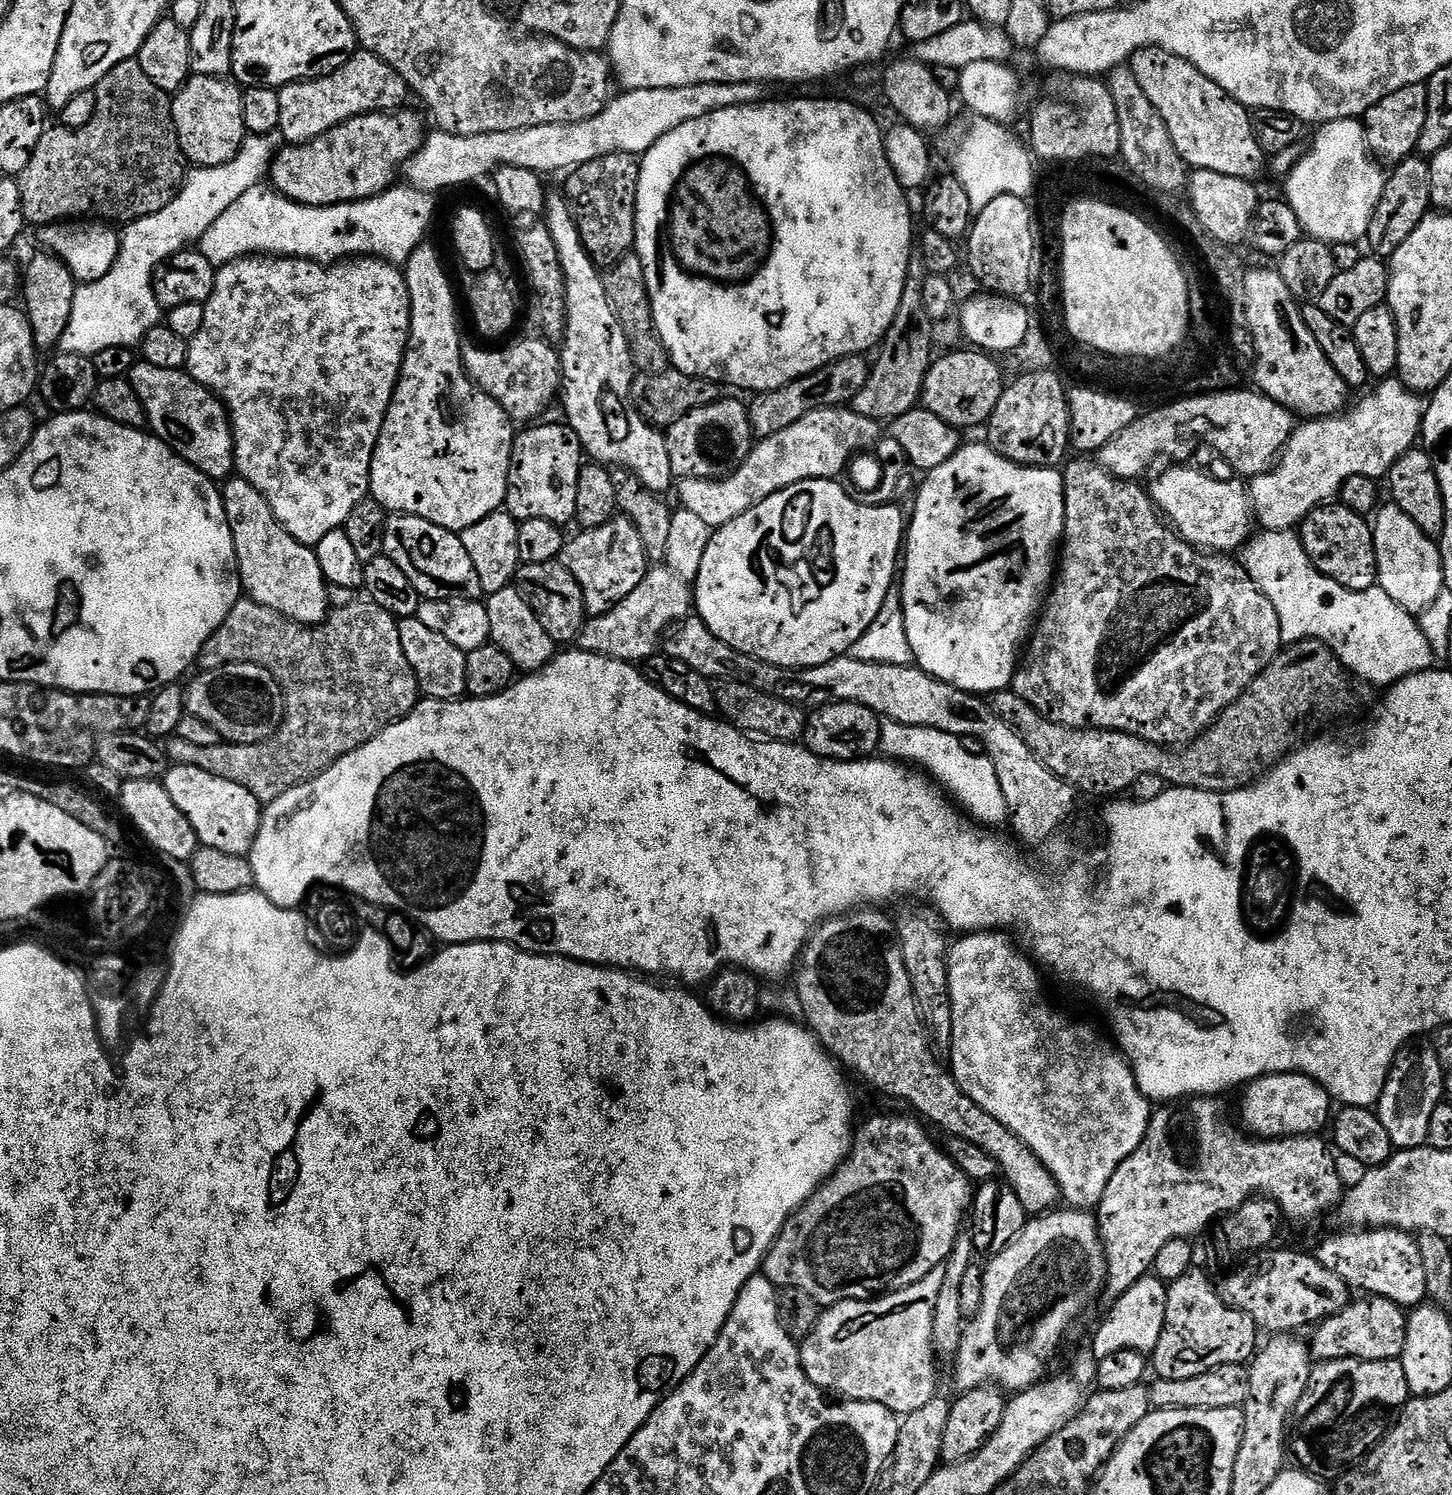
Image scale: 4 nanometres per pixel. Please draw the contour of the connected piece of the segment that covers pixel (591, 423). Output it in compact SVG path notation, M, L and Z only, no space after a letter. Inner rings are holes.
M580 416L576 421L571 421L570 426L576 431L581 449L587 455L589 452L592 455L589 457L593 461L611 466L613 469L629 468L632 471L629 473L639 480L649 492L655 494L671 493L674 488L674 473L670 466L670 454L665 433L653 430L648 426L644 426L644 429L636 428L637 421L633 420L628 416L622 417L613 432L608 429L608 420L604 416Z

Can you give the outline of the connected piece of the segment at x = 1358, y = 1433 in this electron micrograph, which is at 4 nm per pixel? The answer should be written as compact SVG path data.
M1325 1360L1313 1367L1306 1382L1306 1390L1290 1417L1290 1435L1286 1448L1309 1476L1336 1478L1342 1470L1360 1463L1380 1439L1388 1433L1399 1411L1408 1403L1410 1393L1406 1386L1406 1370L1399 1360Z

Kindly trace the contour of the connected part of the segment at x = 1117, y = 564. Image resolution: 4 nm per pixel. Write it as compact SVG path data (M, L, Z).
M1076 458L1068 469L1063 469L1064 535L1062 555L1058 560L1058 575L1054 587L1042 608L1042 615L1026 644L1026 651L1012 677L1011 691L1016 692L1045 716L1050 722L1071 728L1113 728L1116 732L1129 732L1155 744L1183 746L1195 740L1224 709L1252 684L1252 680L1282 650L1280 623L1274 606L1262 593L1246 570L1239 563L1227 560L1224 554L1209 554L1188 543L1162 519L1152 502L1151 495L1144 492L1136 482L1125 482L1109 475L1095 463L1086 464L1085 459Z

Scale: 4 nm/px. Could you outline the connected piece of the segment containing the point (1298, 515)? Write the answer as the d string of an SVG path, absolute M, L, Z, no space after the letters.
M1384 378L1377 384L1380 385L1356 409L1353 407L1338 416L1308 418L1301 423L1304 424L1301 428L1300 425L1293 427L1292 435L1284 444L1274 466L1251 477L1252 485L1247 485L1246 492L1250 497L1254 520L1260 523L1261 529L1273 532L1295 529L1316 508L1329 503L1350 478L1387 477L1392 463L1417 443L1424 422L1425 401L1419 395L1409 392L1399 379Z

